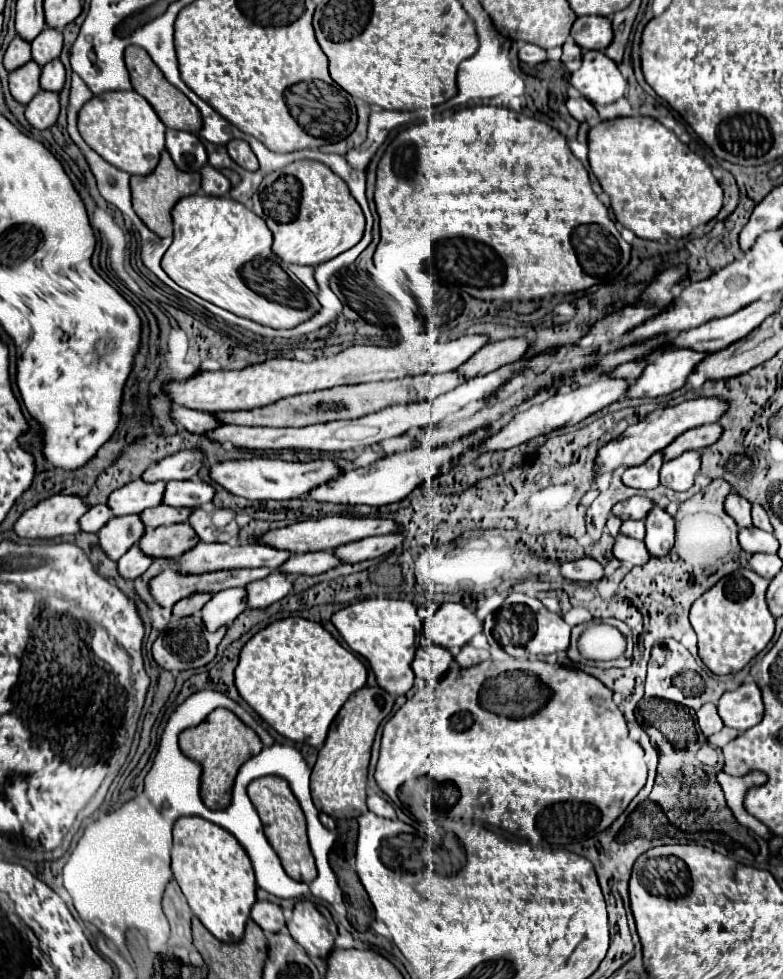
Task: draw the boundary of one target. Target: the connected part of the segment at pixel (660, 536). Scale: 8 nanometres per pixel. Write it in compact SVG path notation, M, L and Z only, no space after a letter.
M660 507L652 509L646 517L646 547L650 555L662 557L674 547L674 519Z

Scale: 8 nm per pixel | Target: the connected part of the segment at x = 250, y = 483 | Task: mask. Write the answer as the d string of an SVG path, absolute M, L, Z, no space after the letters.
M234 459L222 461L210 467L210 479L224 487L228 493L244 499L296 499L312 491L314 487L328 483L330 479L338 477L340 469L334 461L310 461L310 463L288 463L282 459Z

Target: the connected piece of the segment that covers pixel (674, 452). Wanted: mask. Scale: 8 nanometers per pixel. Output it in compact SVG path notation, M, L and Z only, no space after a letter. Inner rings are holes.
M714 423L714 425L702 425L696 429L690 429L686 433L682 433L678 439L674 439L662 453L664 459L674 459L678 455L682 455L684 451L690 449L702 449L702 447L710 447L714 445L718 439L722 437L722 425Z

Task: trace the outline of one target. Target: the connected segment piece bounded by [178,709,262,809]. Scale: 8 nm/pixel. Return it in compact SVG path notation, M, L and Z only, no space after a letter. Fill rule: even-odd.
M214 709L200 725L184 729L178 737L178 743L182 753L202 767L200 797L208 809L226 809L230 805L232 785L240 765L262 751L260 737L228 709Z

